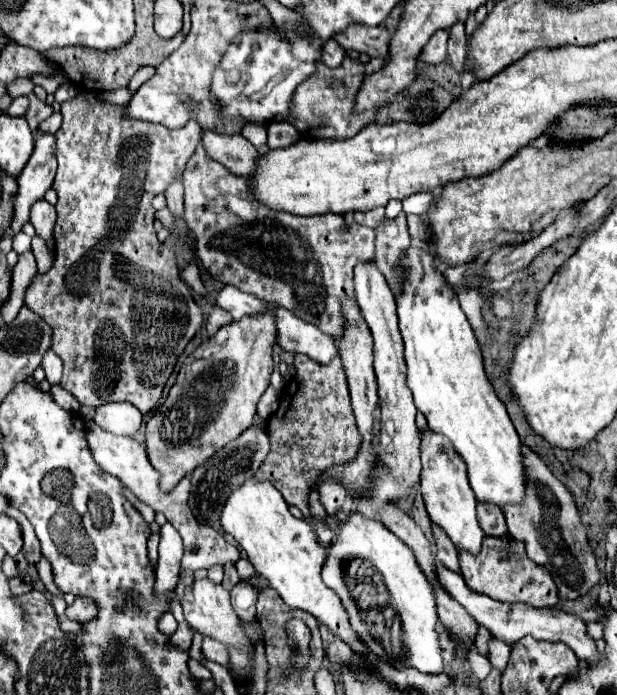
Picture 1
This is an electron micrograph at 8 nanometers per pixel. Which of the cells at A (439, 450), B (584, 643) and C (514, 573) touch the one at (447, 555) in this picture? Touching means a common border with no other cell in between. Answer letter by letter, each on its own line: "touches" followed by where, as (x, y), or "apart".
A: touches (446, 534)
B: touches (449, 569)
C: touches (458, 561)

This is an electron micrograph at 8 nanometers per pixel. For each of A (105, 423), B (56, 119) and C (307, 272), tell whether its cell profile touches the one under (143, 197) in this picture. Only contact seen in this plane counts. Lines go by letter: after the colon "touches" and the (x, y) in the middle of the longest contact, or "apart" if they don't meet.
A: touches (122, 401)
B: touches (61, 122)
C: touches (190, 157)

